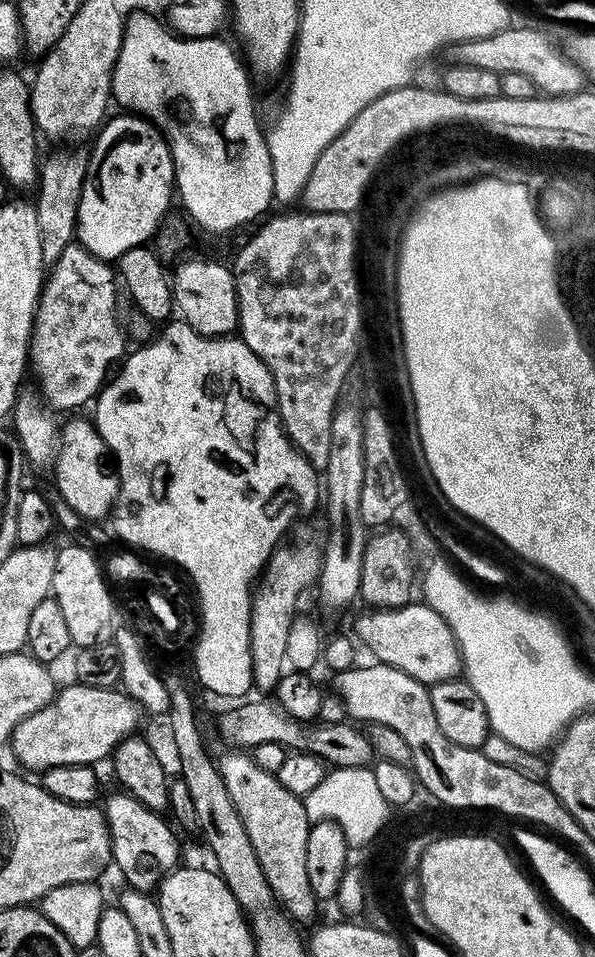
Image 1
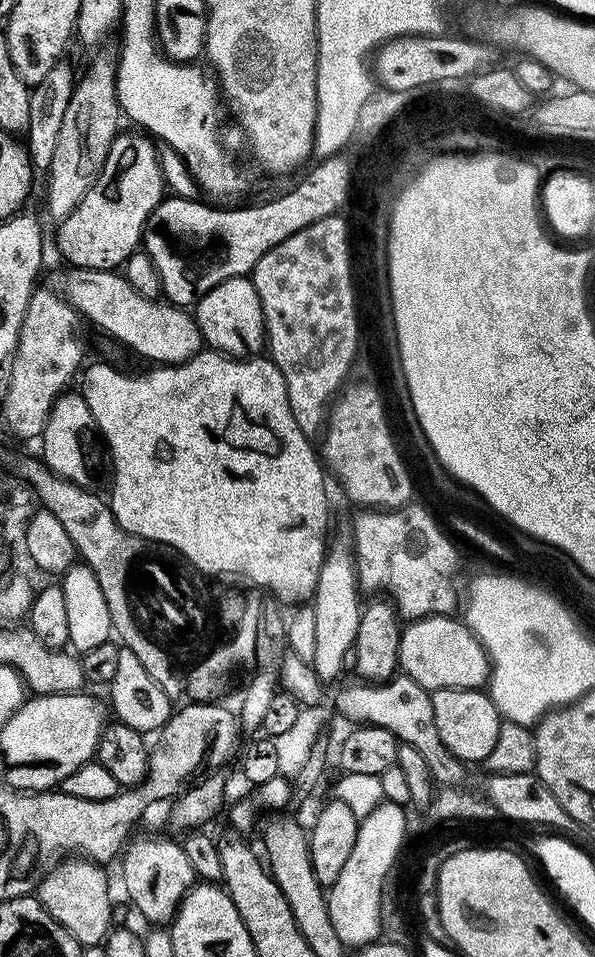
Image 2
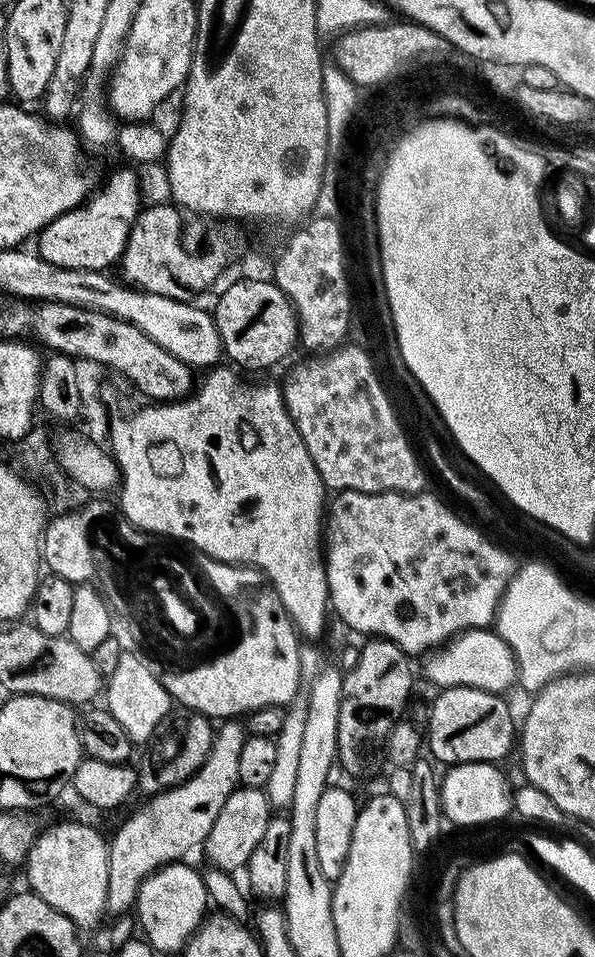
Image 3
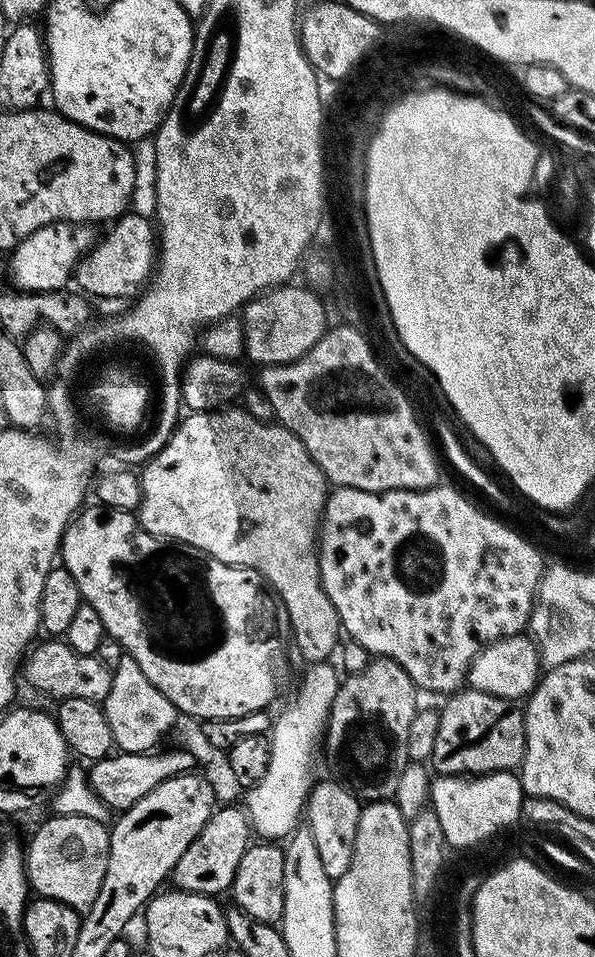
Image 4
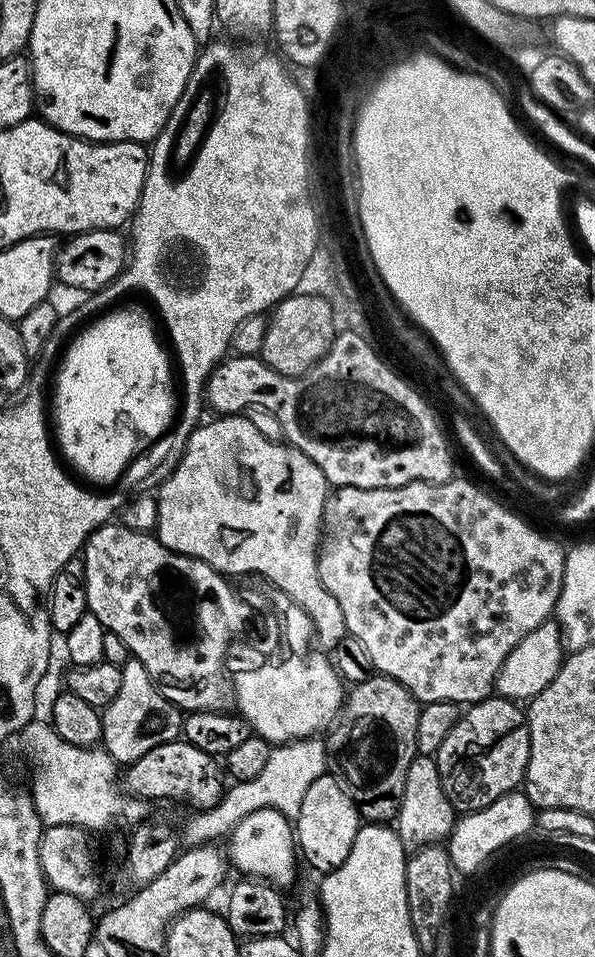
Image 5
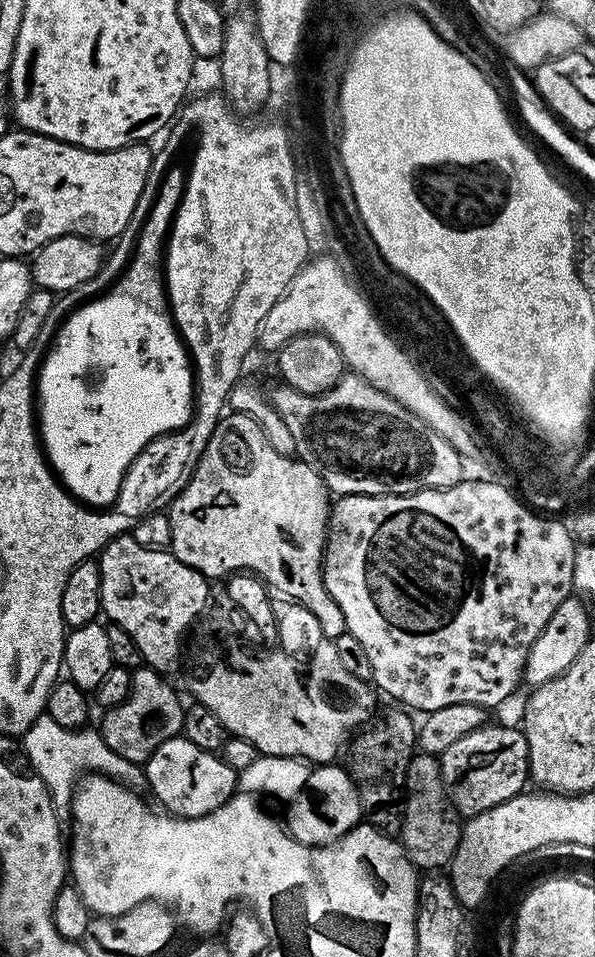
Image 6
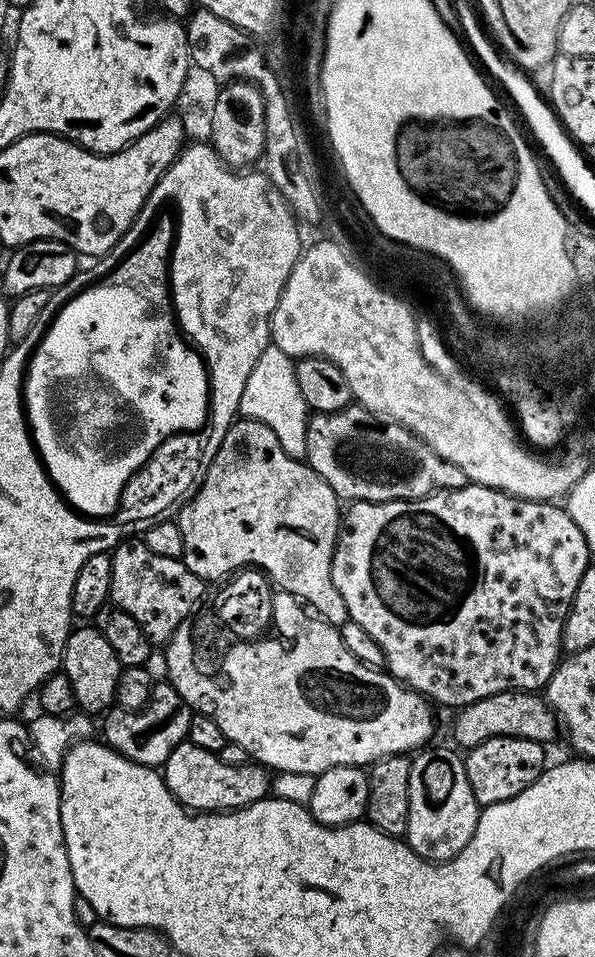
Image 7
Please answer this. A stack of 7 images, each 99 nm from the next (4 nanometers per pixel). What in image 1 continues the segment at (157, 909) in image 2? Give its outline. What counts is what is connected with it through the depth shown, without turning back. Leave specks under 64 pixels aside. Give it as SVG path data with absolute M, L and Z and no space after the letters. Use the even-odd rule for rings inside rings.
M123 790L102 804L103 814L108 822L109 836L112 839L112 864L124 875L124 884L137 888L140 892L151 893L159 889L160 881L177 867L180 848L176 845L173 825L161 813L147 808Z

